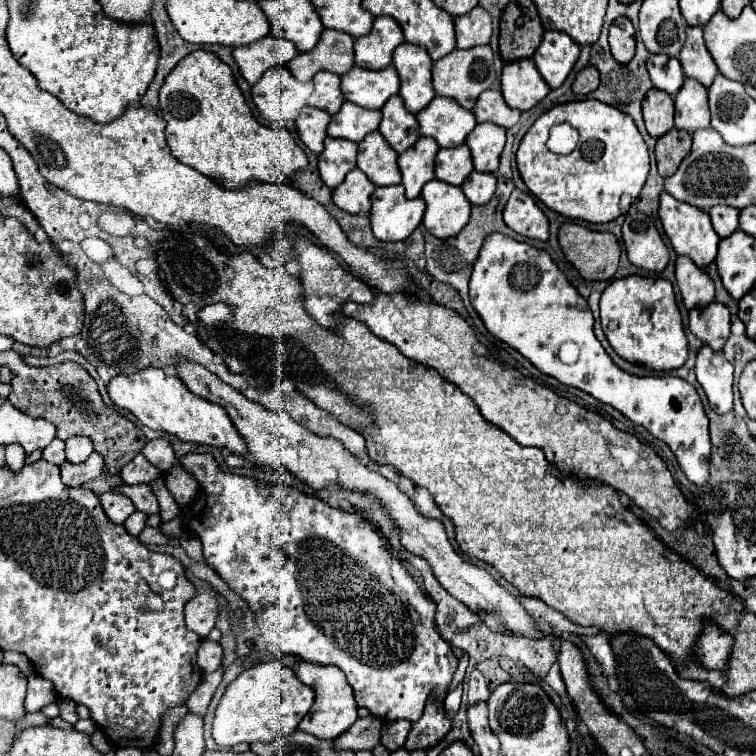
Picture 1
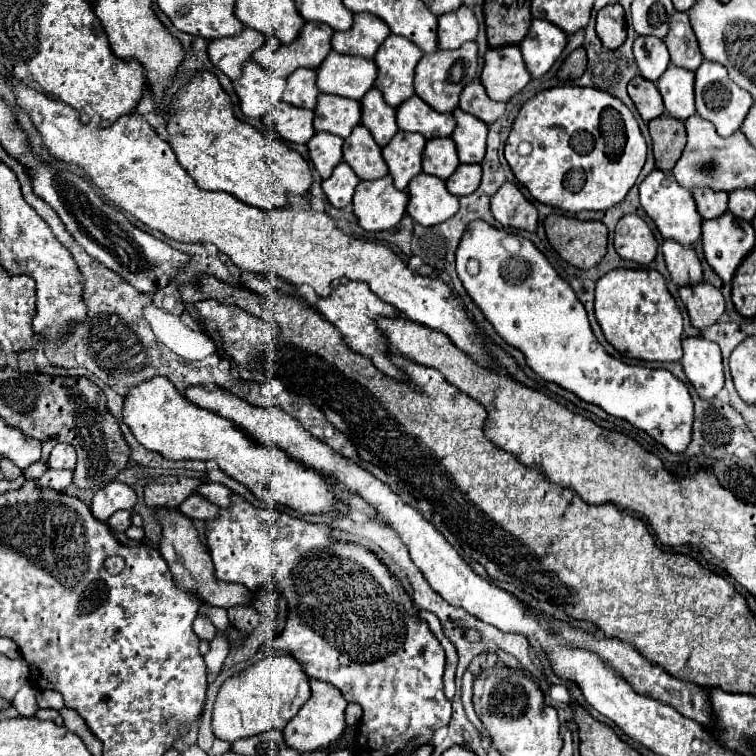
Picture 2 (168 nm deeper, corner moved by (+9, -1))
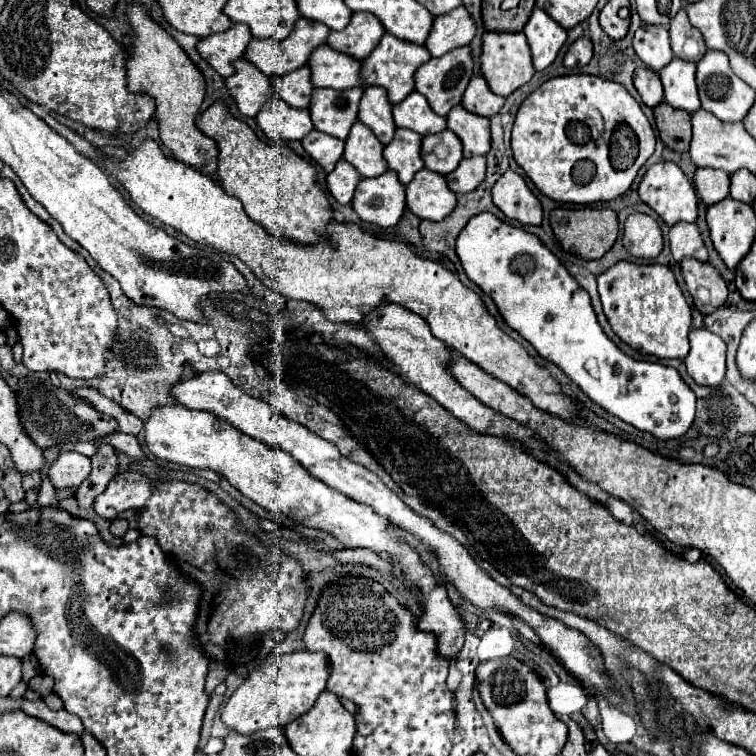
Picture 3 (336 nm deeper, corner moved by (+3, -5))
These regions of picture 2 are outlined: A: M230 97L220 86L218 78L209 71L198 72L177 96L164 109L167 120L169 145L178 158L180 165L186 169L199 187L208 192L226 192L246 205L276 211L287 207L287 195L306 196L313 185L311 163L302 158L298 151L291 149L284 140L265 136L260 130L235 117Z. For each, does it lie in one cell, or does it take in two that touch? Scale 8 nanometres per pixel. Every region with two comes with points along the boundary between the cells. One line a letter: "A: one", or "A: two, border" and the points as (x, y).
A: one

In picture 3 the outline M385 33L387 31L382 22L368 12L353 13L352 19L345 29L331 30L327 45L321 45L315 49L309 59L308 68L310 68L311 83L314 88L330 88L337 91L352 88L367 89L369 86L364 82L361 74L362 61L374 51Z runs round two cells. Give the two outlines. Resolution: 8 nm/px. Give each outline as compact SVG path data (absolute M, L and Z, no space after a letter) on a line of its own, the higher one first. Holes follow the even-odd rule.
M357 12L352 14L352 19L345 29L330 31L327 45L362 62L378 46L385 33L387 31L384 25L375 15Z
M321 45L312 52L308 68L314 88L330 88L337 91L369 86L362 78L362 62L350 55L339 53L328 45Z

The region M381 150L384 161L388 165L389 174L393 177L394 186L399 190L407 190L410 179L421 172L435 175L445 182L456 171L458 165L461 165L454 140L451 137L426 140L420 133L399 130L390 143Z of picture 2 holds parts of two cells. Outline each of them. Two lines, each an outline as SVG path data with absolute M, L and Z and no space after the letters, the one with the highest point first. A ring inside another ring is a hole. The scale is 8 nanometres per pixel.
M399 130L390 143L381 148L397 189L407 190L410 179L422 172L422 157L426 143L427 140L420 133Z
M451 137L428 139L422 157L422 172L435 175L444 182L461 165Z

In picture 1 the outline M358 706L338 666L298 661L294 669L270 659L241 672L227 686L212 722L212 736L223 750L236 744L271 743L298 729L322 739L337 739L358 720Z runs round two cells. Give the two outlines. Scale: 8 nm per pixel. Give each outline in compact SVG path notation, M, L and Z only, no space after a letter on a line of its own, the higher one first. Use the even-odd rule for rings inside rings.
M270 659L241 672L227 686L212 722L212 736L223 750L236 744L271 743L299 729L303 717L313 707L316 694L296 678L294 669Z
M298 661L294 667L296 678L302 684L309 686L316 694L313 707L300 722L299 729L308 732L322 739L337 739L341 734L346 733L350 726L358 720L358 706L355 702L355 695L352 687L347 682L345 673L338 666L312 664L312 662Z

